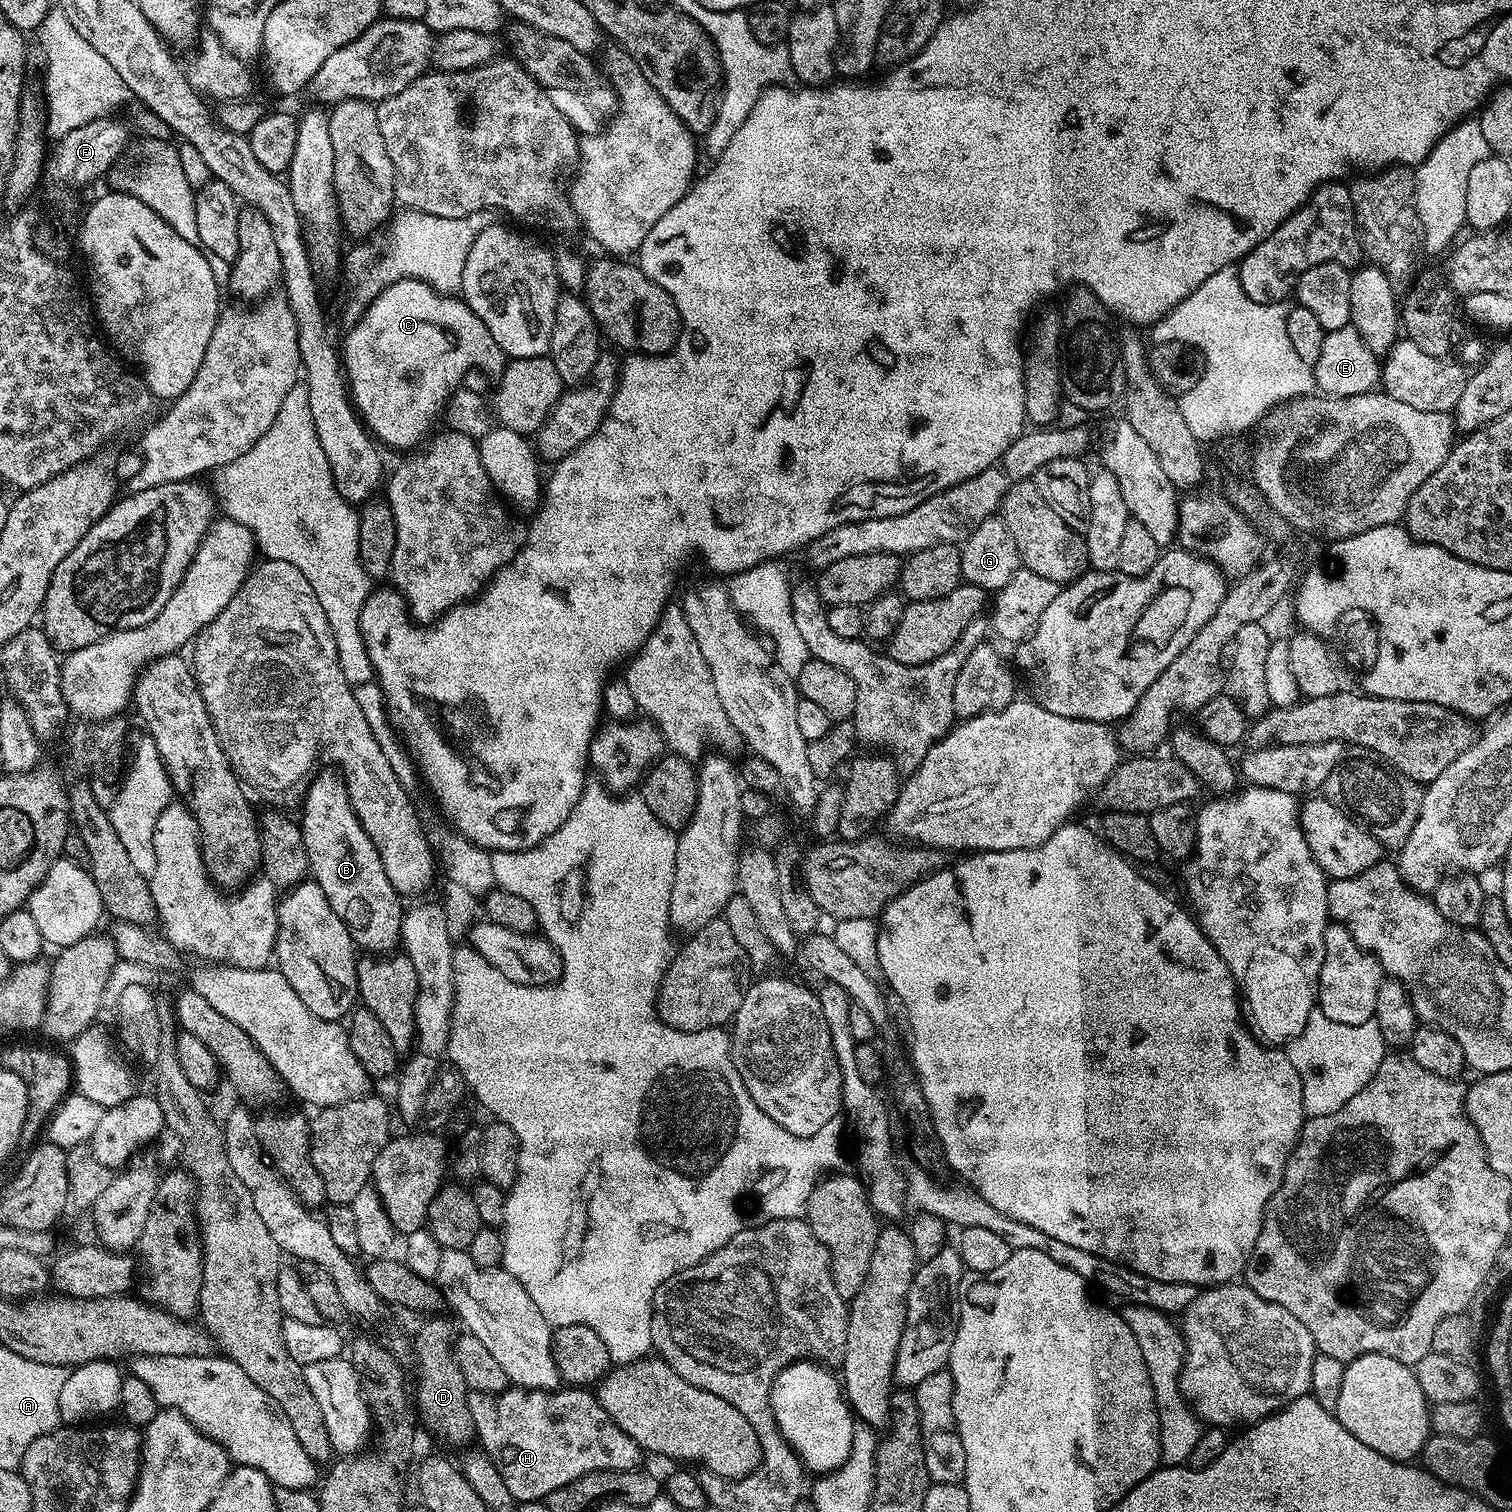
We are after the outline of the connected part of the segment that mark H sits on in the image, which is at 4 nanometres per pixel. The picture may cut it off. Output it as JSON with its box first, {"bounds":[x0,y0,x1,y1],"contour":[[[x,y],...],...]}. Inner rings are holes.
{"bounds":[468,1386,642,1502],"contour":[[[509,1386],[499,1394],[472,1392],[468,1405],[479,1447],[494,1462],[517,1502],[543,1501],[558,1486],[591,1472],[634,1472],[641,1467],[642,1449],[583,1387],[535,1392]]]}

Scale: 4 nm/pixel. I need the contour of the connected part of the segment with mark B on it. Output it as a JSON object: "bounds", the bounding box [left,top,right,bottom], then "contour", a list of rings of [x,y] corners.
{"bounds":[298,770,406,954],"contour":[[[336,770],[319,772],[311,777],[312,785],[304,796],[304,817],[299,817],[298,820],[305,840],[306,854],[309,856],[308,871],[311,879],[315,880],[318,886],[322,886],[326,902],[330,902],[334,914],[342,918],[357,949],[368,954],[391,953],[395,949],[393,947],[397,947],[401,941],[401,922],[404,921],[406,911],[405,905],[400,905],[402,897],[394,890],[394,886],[390,886],[390,878],[386,878],[380,851],[354,814],[354,806],[348,797],[343,776]]]}

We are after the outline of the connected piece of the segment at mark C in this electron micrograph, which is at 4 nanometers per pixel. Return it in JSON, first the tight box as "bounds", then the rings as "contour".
{"bounds":[342,280,508,449],"contour":[[[395,280],[393,284],[376,293],[376,297],[365,307],[358,323],[351,325],[349,332],[352,333],[345,338],[344,348],[342,344],[342,366],[346,371],[346,384],[357,413],[362,417],[369,433],[381,445],[415,449],[415,444],[420,439],[423,441],[433,431],[432,423],[439,418],[444,403],[447,400],[449,403],[453,393],[463,385],[464,375],[471,368],[480,367],[489,376],[499,375],[504,370],[508,357],[488,328],[481,325],[478,330],[479,360],[472,349],[472,332],[462,325],[464,323],[476,326],[480,324],[480,320],[463,299],[452,294],[435,292],[429,284],[424,284],[421,280]]]}

